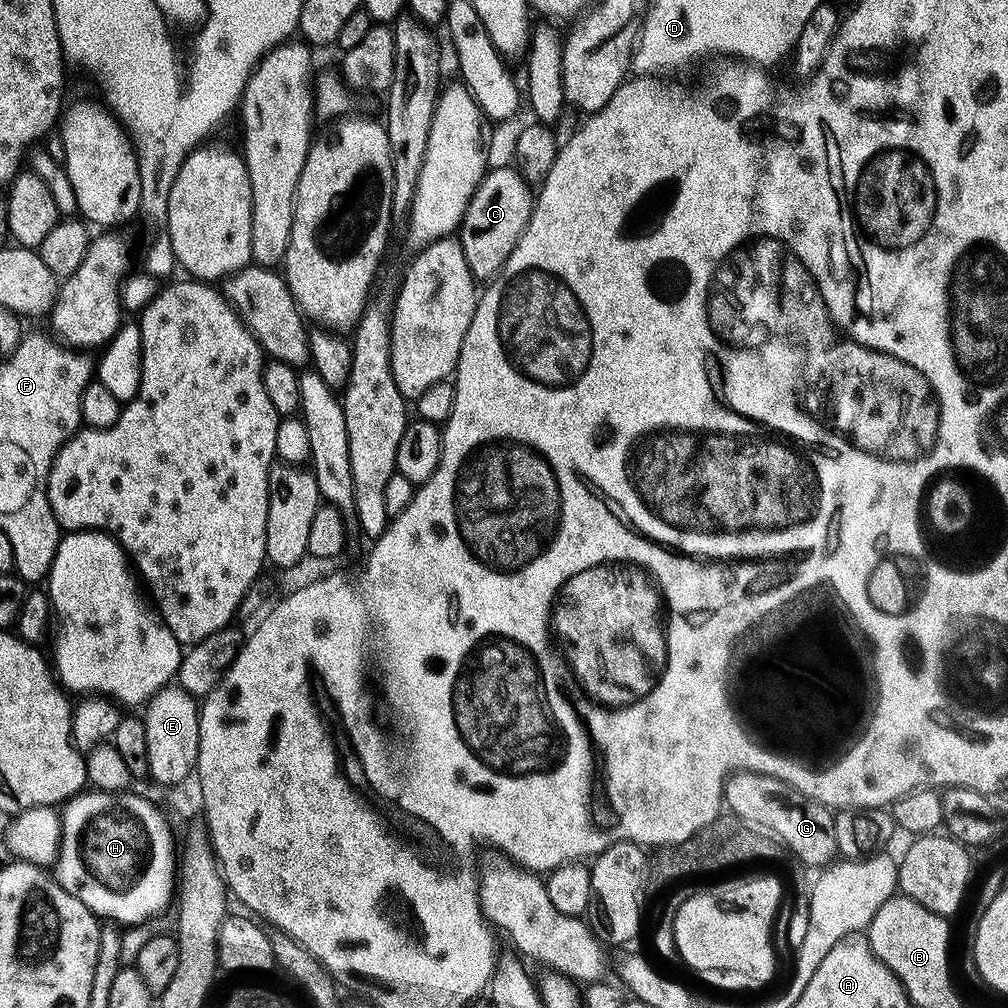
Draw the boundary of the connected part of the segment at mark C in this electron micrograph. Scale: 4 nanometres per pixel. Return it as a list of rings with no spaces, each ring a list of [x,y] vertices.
[[[515,167],[488,170],[473,192],[464,220],[458,229],[458,239],[466,262],[477,281],[488,282],[500,273],[500,267],[510,258],[514,246],[522,238],[532,217],[534,188]]]

